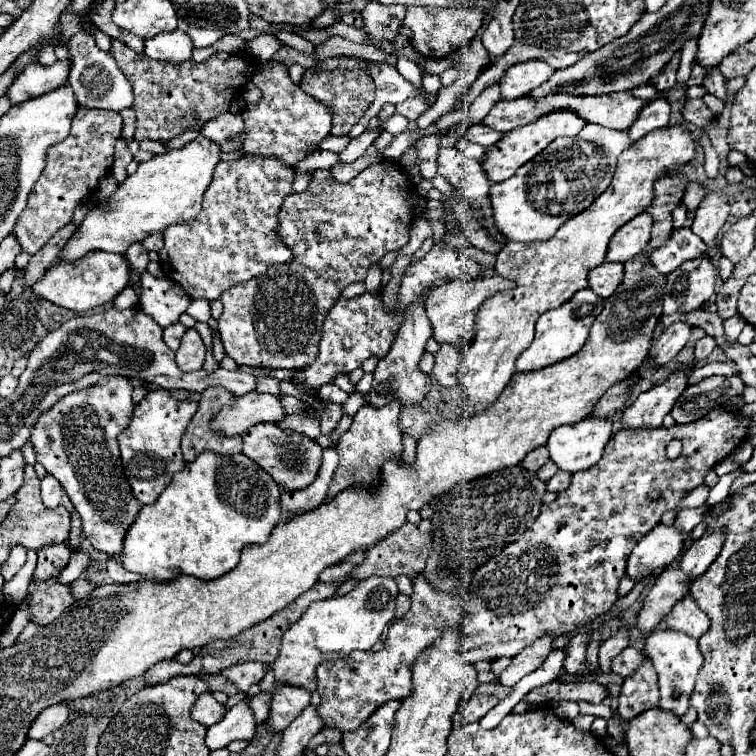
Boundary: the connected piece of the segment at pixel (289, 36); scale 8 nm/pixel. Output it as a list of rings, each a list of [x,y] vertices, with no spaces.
[[[278,31],[278,33],[276,33],[276,37],[278,37],[280,41],[286,41],[290,47],[294,47],[294,49],[298,49],[298,51],[304,51],[304,53],[312,53],[312,51],[314,51],[314,45],[312,45],[308,39],[304,39],[304,37],[296,35],[296,33]]]

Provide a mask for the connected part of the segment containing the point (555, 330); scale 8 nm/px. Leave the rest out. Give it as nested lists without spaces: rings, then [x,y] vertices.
[[[586,287],[586,289],[580,289],[570,301],[566,301],[558,309],[546,311],[536,321],[534,341],[516,359],[516,371],[536,371],[536,369],[554,365],[562,359],[568,359],[568,357],[576,355],[584,347],[584,343],[588,339],[588,333],[590,333],[590,327],[592,327],[592,321],[600,315],[602,307],[604,307],[604,299],[598,297],[590,287]]]

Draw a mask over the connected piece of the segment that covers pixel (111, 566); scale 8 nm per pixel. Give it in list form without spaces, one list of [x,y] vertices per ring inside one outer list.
[[[108,559],[108,575],[110,575],[110,579],[112,579],[114,583],[134,583],[136,579],[142,577],[140,573],[132,573],[132,571],[120,567],[120,565],[118,565],[116,561],[112,561],[112,559]]]

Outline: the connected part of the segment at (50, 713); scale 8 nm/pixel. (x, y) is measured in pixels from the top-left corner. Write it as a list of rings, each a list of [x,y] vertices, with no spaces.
[[[50,705],[32,721],[28,729],[28,739],[42,739],[44,735],[52,733],[68,719],[68,707],[64,705]]]

